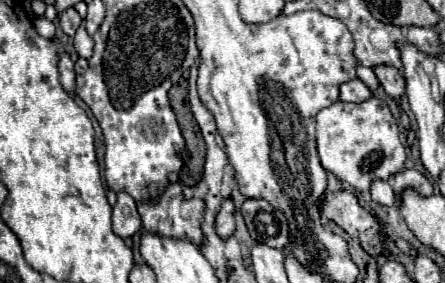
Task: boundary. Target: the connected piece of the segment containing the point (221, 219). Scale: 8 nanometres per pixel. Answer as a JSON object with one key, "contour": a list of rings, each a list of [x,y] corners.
{"contour":[[[224,200],[220,212],[216,214],[216,234],[226,240],[234,234],[234,204],[232,200]]]}

